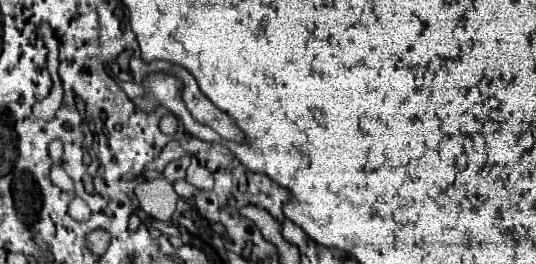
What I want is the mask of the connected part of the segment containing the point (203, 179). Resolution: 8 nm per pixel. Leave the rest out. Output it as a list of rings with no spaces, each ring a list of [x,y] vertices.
[[[196,158],[191,160],[188,172],[186,172],[186,179],[198,187],[198,189],[207,189],[214,185],[212,173],[202,166]]]

